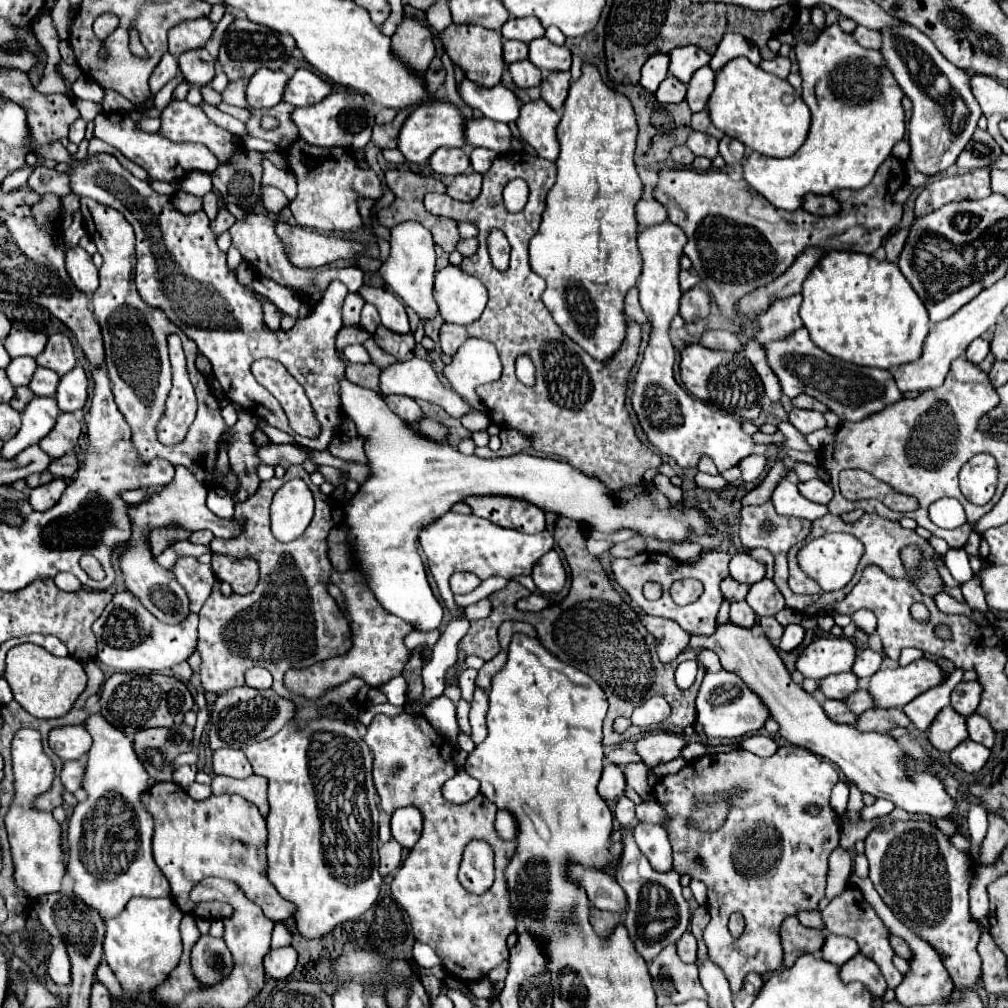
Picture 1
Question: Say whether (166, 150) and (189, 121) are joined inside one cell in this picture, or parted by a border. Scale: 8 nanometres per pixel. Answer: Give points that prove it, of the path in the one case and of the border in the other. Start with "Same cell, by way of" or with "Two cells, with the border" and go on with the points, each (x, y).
Two cells, with the border (159, 132), (174, 142), (202, 143), (206, 145), (220, 163)

